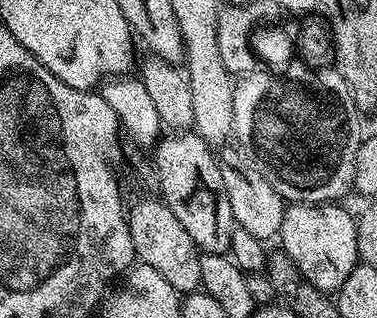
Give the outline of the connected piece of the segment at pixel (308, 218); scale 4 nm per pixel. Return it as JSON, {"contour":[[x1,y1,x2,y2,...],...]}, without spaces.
{"contour":[[339,203,290,204,284,208,277,236,280,248,304,278,328,293,338,292,359,262,356,218,341,206]]}

